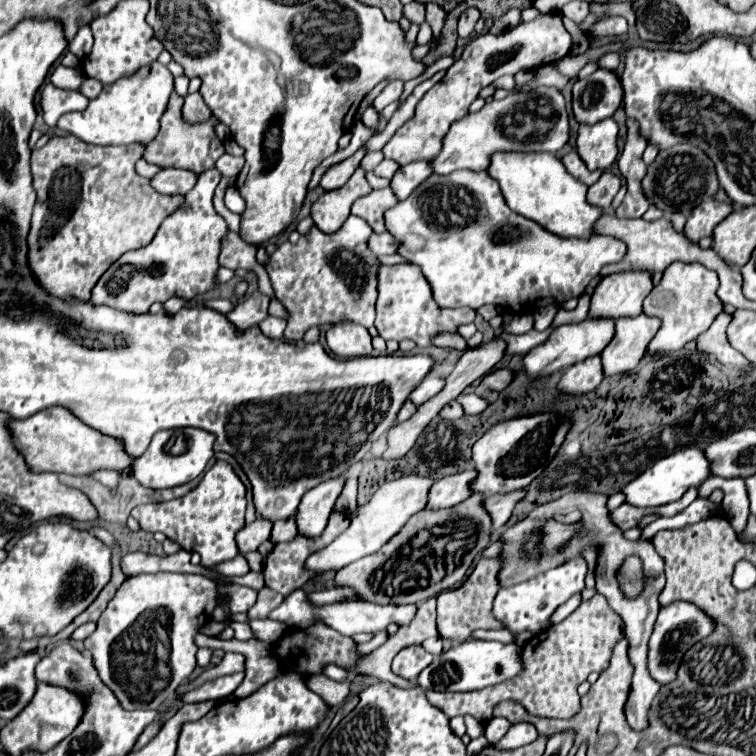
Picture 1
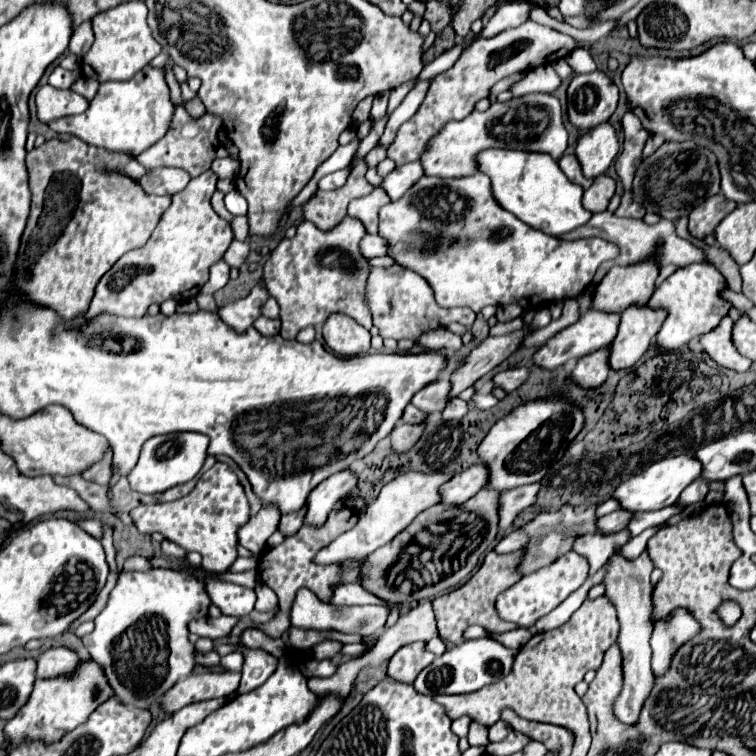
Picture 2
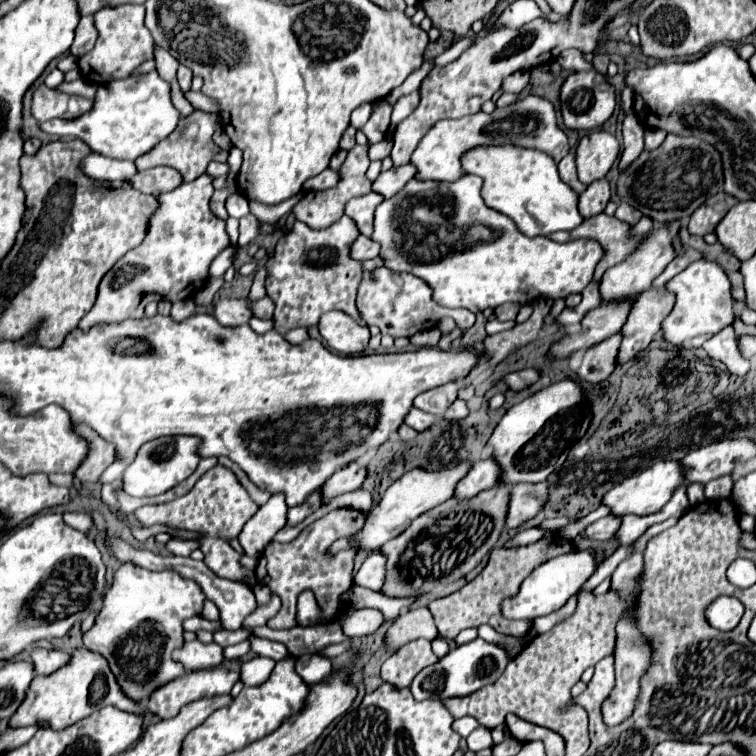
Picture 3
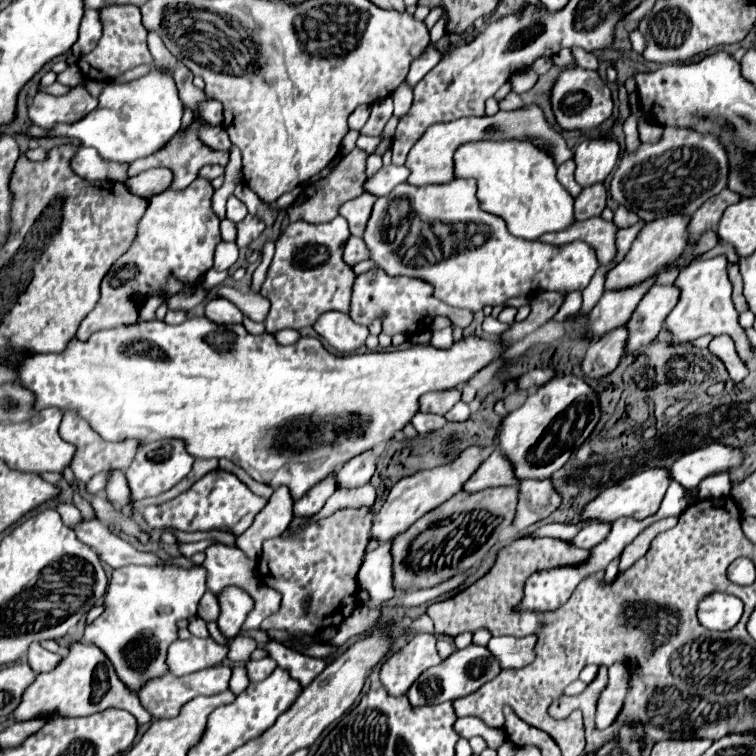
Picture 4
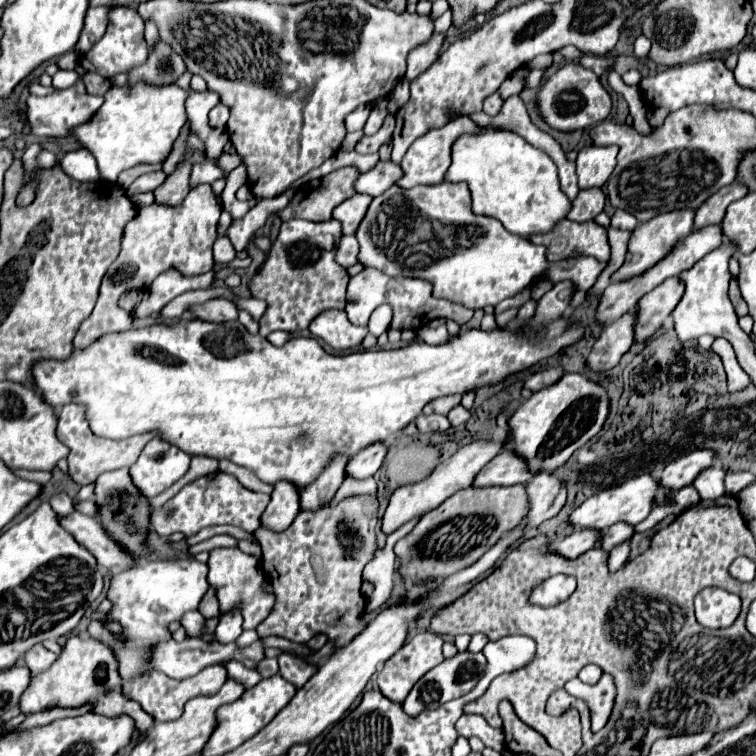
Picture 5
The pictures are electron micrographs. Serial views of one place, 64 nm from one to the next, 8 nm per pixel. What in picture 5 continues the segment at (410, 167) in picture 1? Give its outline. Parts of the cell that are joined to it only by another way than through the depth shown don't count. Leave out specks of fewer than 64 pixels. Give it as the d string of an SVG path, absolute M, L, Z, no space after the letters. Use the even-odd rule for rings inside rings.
M378 162L376 168L372 168L366 174L360 174L360 178L356 180L356 190L362 194L370 194L370 196L380 196L380 192L386 192L390 186L396 184L396 180L400 180L402 168L394 162Z

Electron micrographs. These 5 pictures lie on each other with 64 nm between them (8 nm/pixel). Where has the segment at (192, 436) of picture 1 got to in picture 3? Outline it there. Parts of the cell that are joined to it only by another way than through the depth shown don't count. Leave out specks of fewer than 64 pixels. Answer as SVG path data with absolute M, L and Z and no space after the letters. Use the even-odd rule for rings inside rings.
M164 436L144 444L138 450L134 464L124 472L124 478L122 478L124 490L130 496L158 496L174 488L196 470L200 462L196 452L198 452L198 438L194 436Z

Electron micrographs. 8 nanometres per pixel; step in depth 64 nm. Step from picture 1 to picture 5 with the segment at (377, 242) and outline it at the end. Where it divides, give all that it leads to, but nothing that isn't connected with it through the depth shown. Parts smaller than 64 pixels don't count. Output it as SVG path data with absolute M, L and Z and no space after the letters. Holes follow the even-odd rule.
M344 236L336 248L336 260L348 268L352 264L358 262L358 252L360 252L360 246L358 246L358 240L356 236Z

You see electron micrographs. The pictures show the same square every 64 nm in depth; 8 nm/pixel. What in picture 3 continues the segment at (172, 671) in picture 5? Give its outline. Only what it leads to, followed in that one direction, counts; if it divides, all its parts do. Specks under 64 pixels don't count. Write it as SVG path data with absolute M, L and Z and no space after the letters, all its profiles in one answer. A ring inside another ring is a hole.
M192 640L174 652L174 660L182 662L186 666L186 670L192 672L192 670L220 666L224 656L222 656L222 646L218 646L216 642L202 644L200 640Z

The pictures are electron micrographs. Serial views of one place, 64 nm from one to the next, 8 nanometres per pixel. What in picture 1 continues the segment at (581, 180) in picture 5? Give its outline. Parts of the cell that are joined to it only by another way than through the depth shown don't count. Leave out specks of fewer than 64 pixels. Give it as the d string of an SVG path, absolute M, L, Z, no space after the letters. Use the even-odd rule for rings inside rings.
M614 118L602 120L598 124L580 124L578 130L578 154L588 164L590 170L606 170L618 156L616 146L618 124ZM614 152L614 160L612 160Z

